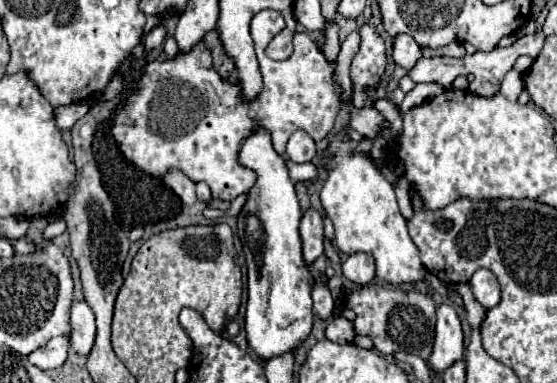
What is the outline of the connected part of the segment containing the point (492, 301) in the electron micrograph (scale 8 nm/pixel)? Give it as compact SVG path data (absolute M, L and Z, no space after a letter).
M478 268L474 272L474 276L470 278L470 288L474 298L486 308L494 308L500 302L500 284L496 280L496 276L486 270L486 268Z

